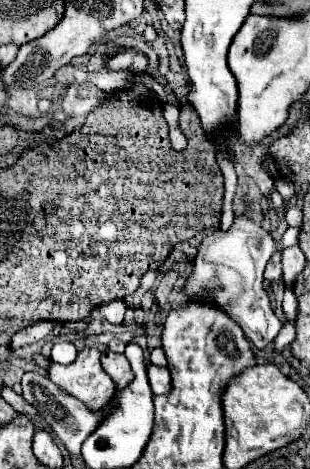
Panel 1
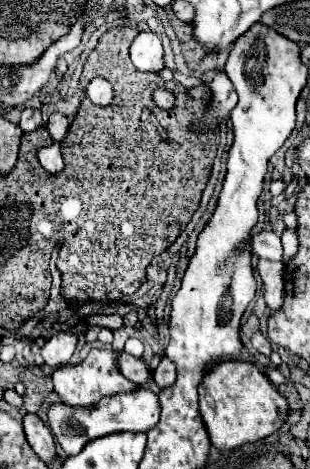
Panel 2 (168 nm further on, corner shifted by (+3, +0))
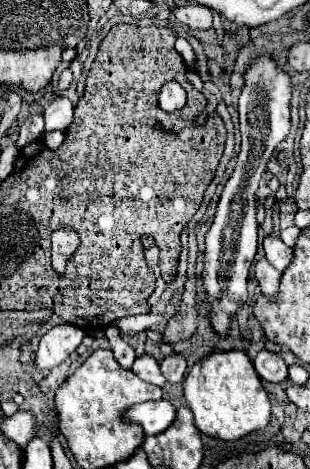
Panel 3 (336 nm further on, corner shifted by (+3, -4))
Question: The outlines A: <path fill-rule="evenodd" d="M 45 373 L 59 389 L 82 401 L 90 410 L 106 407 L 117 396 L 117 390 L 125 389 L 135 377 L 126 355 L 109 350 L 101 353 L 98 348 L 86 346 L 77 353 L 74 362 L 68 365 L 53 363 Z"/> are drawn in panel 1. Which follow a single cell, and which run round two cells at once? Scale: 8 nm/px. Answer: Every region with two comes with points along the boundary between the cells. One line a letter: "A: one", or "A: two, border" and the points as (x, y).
A: two, border (101, 353), (101, 366), (117, 389)

